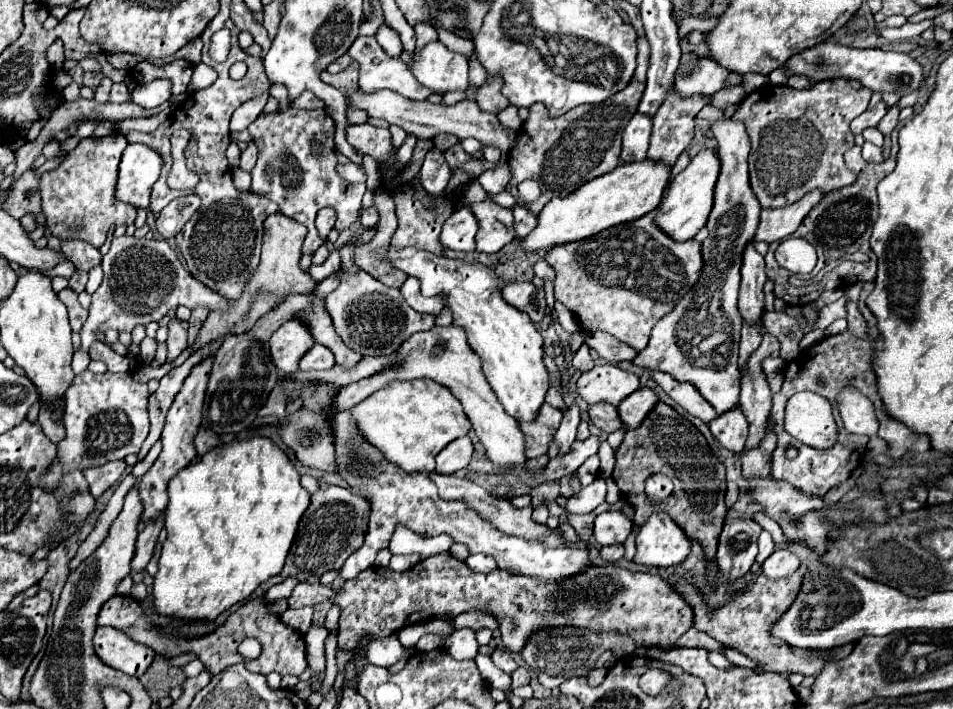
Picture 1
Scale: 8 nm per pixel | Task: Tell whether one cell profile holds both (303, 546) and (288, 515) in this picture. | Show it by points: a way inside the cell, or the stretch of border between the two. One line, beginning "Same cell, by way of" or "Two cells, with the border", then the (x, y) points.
Two cells, with the border (258, 589), (264, 581), (267, 581), (274, 575), (278, 575), (284, 568), (286, 557), (298, 532), (298, 525), (306, 509), (310, 506), (311, 495)

